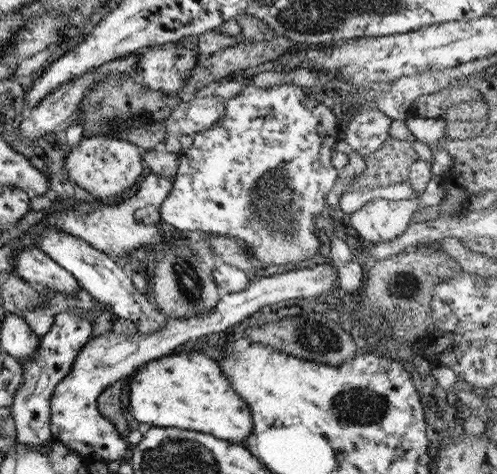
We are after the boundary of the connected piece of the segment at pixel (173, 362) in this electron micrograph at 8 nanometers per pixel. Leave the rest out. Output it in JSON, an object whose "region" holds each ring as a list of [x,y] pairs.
{"region":[[[179,349],[147,362],[130,385],[131,415],[142,424],[205,432],[242,445],[254,428],[249,404],[234,390],[220,364],[202,352]]]}

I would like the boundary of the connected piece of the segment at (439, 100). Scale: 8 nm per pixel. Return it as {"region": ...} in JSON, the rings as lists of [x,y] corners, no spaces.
{"region":[[[452,86],[450,90],[442,89],[441,91],[419,96],[414,102],[414,112],[416,117],[438,118],[442,116],[452,104],[466,102],[472,98],[478,98],[480,92],[474,90],[472,86]]]}

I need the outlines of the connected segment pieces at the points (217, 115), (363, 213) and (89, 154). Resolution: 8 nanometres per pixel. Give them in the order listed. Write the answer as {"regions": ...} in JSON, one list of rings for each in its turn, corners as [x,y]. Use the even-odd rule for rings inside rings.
{"regions":[[[[216,95],[182,99],[167,119],[168,130],[191,135],[212,128],[226,114],[226,105]]],[[[432,173],[431,177],[426,192],[420,198],[398,201],[376,199],[373,202],[368,202],[368,204],[359,208],[357,212],[350,215],[350,225],[360,237],[369,240],[374,245],[400,238],[408,230],[409,222],[414,217],[415,212],[421,208],[426,208],[426,206],[437,206],[446,198],[446,191],[444,192],[444,188],[441,188],[438,176]]],[[[108,135],[84,136],[78,148],[69,151],[65,166],[75,186],[88,191],[98,201],[124,194],[145,172],[137,146],[129,140]]]]}

